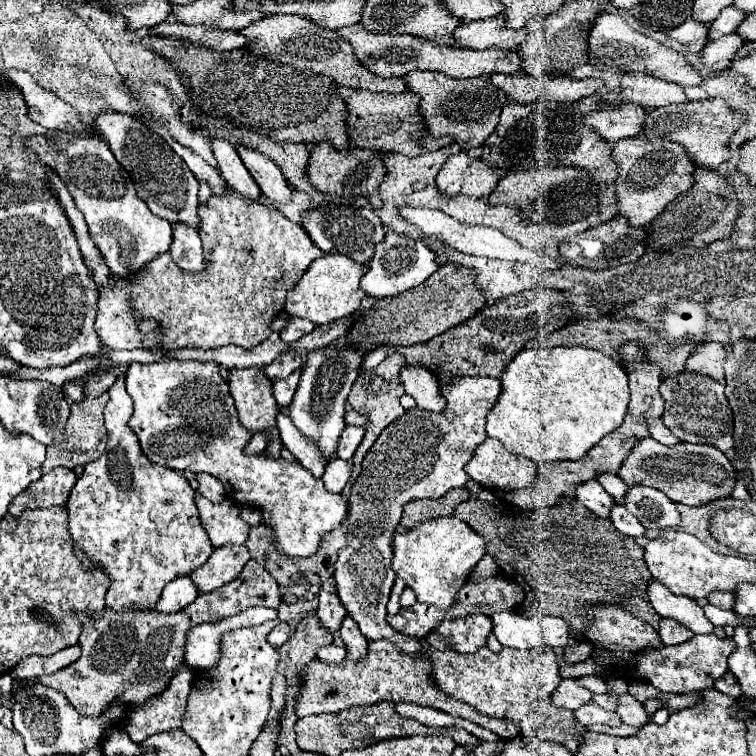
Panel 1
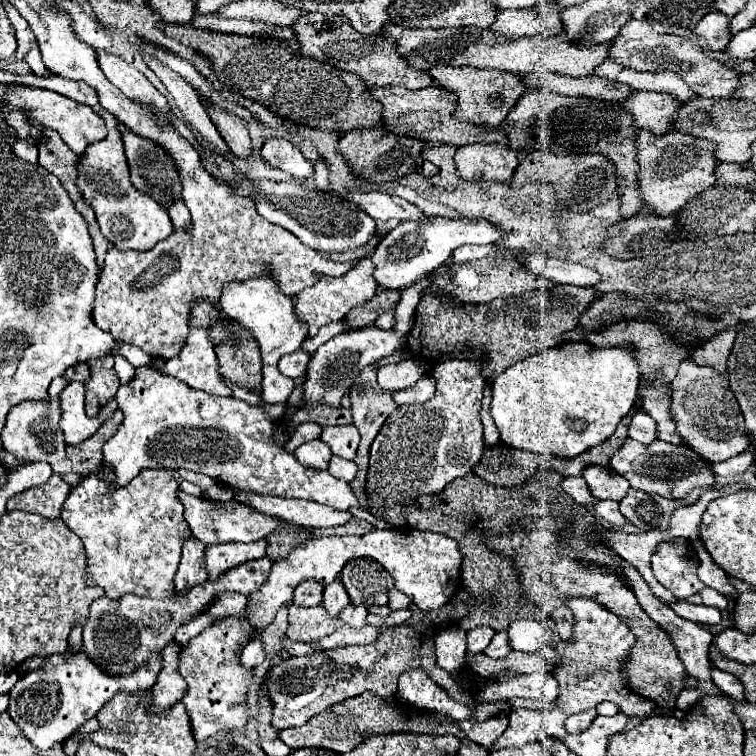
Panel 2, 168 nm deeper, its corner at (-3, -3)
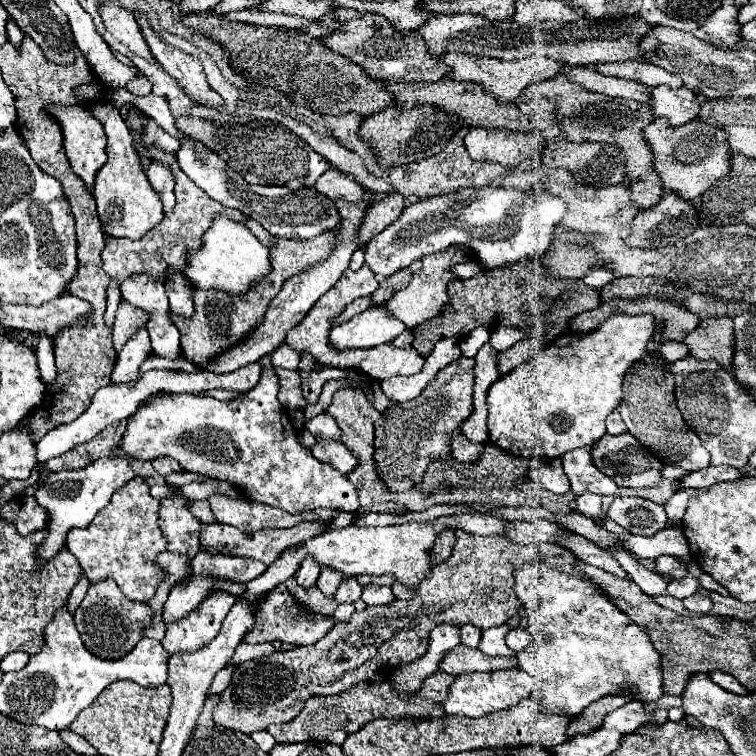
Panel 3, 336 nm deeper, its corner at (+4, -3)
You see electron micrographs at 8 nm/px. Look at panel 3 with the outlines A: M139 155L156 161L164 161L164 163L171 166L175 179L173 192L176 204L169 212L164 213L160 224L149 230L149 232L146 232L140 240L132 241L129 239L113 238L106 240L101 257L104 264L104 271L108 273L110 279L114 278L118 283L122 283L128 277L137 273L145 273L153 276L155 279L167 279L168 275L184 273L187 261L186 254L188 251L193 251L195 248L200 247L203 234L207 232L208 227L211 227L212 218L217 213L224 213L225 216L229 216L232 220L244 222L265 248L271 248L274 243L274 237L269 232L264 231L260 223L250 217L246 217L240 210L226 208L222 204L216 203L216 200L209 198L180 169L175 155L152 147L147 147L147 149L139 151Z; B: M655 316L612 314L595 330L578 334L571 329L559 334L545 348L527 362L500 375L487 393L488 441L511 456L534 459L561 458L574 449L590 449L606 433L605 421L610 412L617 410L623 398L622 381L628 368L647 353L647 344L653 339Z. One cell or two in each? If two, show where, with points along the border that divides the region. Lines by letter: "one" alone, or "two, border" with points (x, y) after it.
A: one
B: one

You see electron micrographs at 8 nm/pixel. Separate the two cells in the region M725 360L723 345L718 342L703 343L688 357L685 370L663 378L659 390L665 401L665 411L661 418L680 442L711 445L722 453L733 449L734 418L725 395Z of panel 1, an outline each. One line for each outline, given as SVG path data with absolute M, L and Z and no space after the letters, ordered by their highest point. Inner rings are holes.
M718 342L703 343L697 346L695 353L685 362L685 370L695 371L708 375L724 384L724 363L726 360L726 349Z
M681 370L663 378L659 390L665 401L665 411L661 416L664 425L680 442L711 445L722 453L733 449L734 418L724 387L712 377L691 370Z

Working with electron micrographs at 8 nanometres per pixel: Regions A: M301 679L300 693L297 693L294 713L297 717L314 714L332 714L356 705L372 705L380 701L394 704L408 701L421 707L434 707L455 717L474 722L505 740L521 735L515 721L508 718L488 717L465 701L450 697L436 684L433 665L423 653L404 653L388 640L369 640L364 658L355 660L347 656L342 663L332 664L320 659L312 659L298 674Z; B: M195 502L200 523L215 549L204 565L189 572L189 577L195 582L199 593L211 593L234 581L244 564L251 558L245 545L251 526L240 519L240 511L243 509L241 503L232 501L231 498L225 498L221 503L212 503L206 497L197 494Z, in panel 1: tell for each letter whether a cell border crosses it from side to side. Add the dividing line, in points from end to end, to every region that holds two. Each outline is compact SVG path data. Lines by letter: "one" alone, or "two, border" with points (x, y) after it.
A: one
B: two, border (244, 545), (227, 543), (215, 548)

